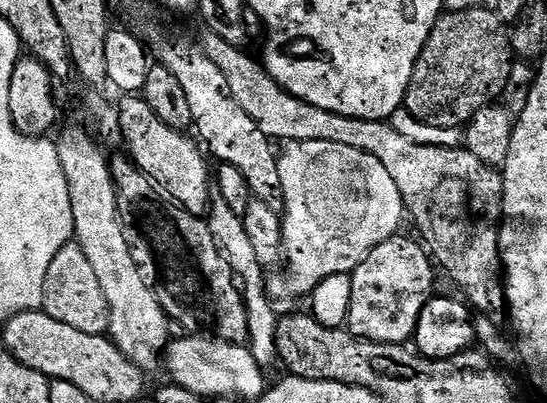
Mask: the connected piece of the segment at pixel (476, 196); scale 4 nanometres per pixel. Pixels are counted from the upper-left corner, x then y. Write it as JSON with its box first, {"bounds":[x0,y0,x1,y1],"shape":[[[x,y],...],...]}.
{"bounds":[200,31,505,314],"shape":[[[205,31],[202,40],[200,39],[200,47],[205,50],[205,53],[208,54],[208,58],[212,59],[212,62],[220,70],[220,74],[224,75],[224,78],[227,79],[227,85],[229,93],[232,94],[234,102],[239,103],[241,107],[249,115],[251,115],[252,120],[256,121],[257,126],[260,127],[260,130],[264,131],[264,134],[271,139],[271,141],[279,142],[308,142],[308,141],[322,141],[322,142],[335,142],[339,143],[342,146],[349,146],[352,149],[362,149],[365,153],[370,153],[378,161],[383,162],[384,168],[391,175],[393,182],[396,184],[396,188],[401,191],[402,203],[407,215],[412,216],[420,234],[419,237],[423,240],[434,240],[435,244],[438,245],[438,256],[440,262],[438,261],[439,267],[444,268],[445,272],[450,276],[451,280],[461,288],[461,290],[466,294],[465,299],[481,313],[494,314],[496,310],[503,311],[505,309],[505,287],[502,279],[501,271],[501,252],[498,250],[498,233],[500,228],[501,221],[501,212],[502,212],[502,181],[501,177],[498,175],[497,169],[492,167],[489,164],[483,163],[482,160],[476,158],[475,155],[467,151],[463,147],[444,147],[438,145],[422,145],[420,143],[414,143],[406,136],[400,134],[390,122],[380,121],[380,120],[366,120],[366,119],[354,119],[351,116],[338,115],[335,112],[329,112],[328,110],[320,110],[319,107],[314,107],[310,103],[305,103],[303,100],[298,100],[295,96],[284,91],[274,79],[266,72],[265,67],[258,61],[258,63],[250,58],[247,54],[247,51],[240,49],[238,47],[232,46],[231,43],[226,42],[215,32]]]}

